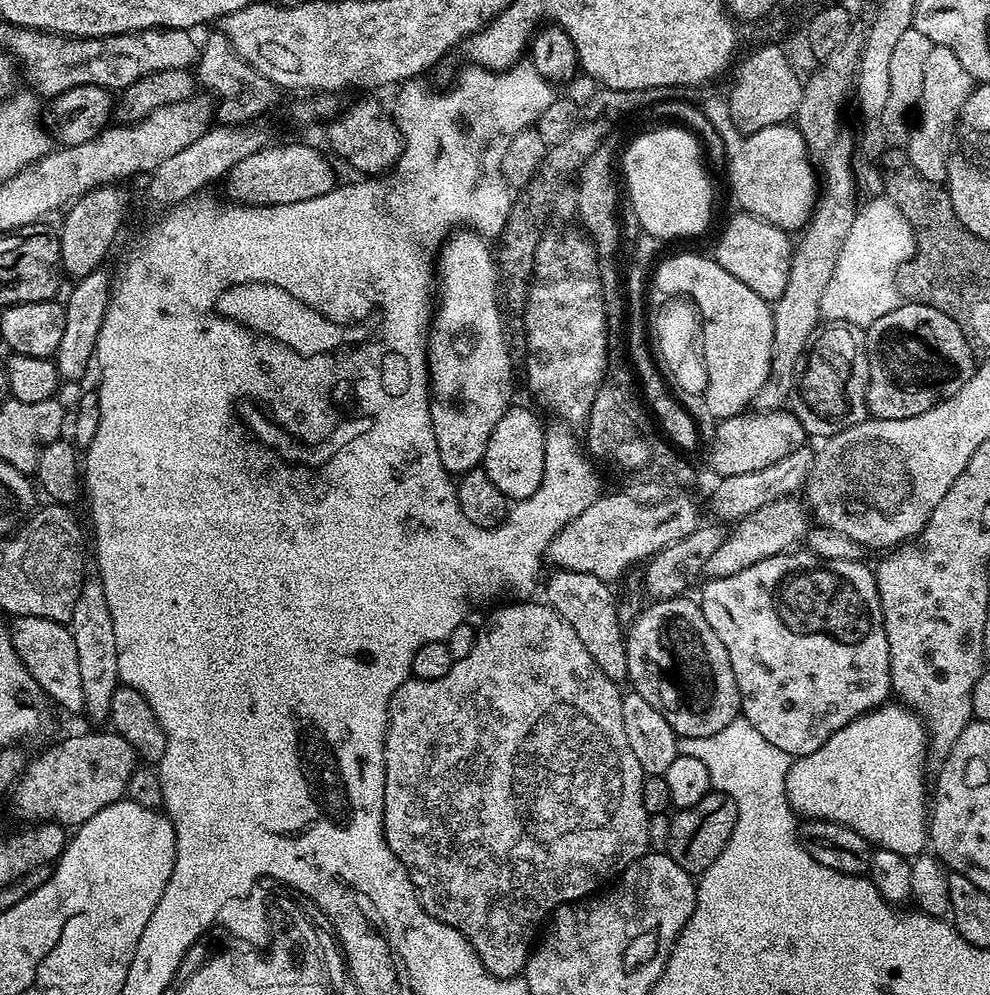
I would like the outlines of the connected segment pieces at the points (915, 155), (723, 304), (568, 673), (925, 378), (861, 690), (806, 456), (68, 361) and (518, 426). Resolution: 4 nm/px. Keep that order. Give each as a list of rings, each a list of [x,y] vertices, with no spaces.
[[[933,46],[926,58],[922,77],[922,94],[914,109],[914,119],[908,130],[906,151],[914,170],[929,182],[943,185],[948,179],[948,159],[956,142],[960,112],[970,98],[974,81],[961,60],[946,46]]]
[[[680,252],[677,256],[668,256],[656,268],[656,288],[665,297],[683,294],[696,305],[700,313],[700,329],[702,330],[702,350],[706,358],[706,390],[702,397],[704,408],[719,422],[739,416],[745,411],[747,404],[755,401],[758,390],[767,382],[772,361],[774,346],[774,318],[769,301],[758,298],[746,282],[738,282],[734,274],[726,274],[722,266],[711,255],[699,256],[696,252]]]
[[[540,602],[540,604],[508,604],[508,605],[506,605],[506,606],[505,606],[505,608],[500,608],[500,609],[498,609],[498,610],[497,610],[497,612],[496,612],[496,613],[494,613],[494,614],[493,614],[493,616],[492,616],[492,617],[490,617],[490,618],[489,618],[489,620],[488,620],[488,621],[486,621],[486,622],[485,622],[485,624],[484,624],[484,629],[483,629],[483,628],[482,628],[482,627],[481,627],[481,628],[480,628],[480,629],[479,629],[479,631],[477,631],[477,634],[476,634],[476,641],[475,641],[475,642],[474,642],[474,650],[470,650],[470,654],[469,654],[469,655],[468,655],[468,656],[467,656],[467,657],[466,657],[466,658],[462,658],[462,659],[461,659],[461,660],[453,660],[453,662],[452,662],[452,665],[451,665],[451,666],[450,666],[450,674],[446,674],[446,678],[438,678],[438,679],[437,679],[437,680],[417,680],[417,679],[415,679],[415,678],[409,678],[409,679],[407,679],[407,680],[404,680],[404,681],[403,681],[403,682],[402,682],[402,686],[398,686],[398,690],[394,690],[394,694],[393,694],[393,695],[392,695],[392,697],[391,697],[391,698],[390,698],[390,706],[389,706],[389,707],[388,707],[388,729],[387,729],[387,730],[386,730],[386,734],[385,734],[385,735],[384,735],[384,764],[385,764],[385,766],[386,766],[386,786],[385,786],[385,787],[384,787],[384,837],[385,837],[385,838],[386,838],[386,842],[387,842],[387,843],[388,843],[388,845],[389,845],[389,846],[390,846],[390,850],[394,850],[394,854],[395,854],[395,855],[396,855],[396,857],[397,857],[397,858],[398,858],[398,862],[402,862],[402,863],[403,863],[403,864],[405,864],[405,865],[406,865],[406,866],[407,866],[407,867],[408,867],[408,876],[409,876],[409,878],[410,878],[410,879],[411,879],[411,880],[412,880],[412,884],[413,884],[413,886],[415,886],[415,887],[416,887],[416,891],[417,891],[417,893],[418,893],[418,895],[419,895],[419,897],[420,897],[420,905],[422,905],[422,907],[423,907],[423,908],[425,908],[425,909],[426,909],[426,910],[427,910],[427,911],[428,911],[428,913],[430,913],[430,914],[431,914],[431,916],[433,916],[433,917],[434,917],[434,918],[435,918],[435,919],[436,919],[436,920],[441,920],[441,922],[442,922],[442,923],[444,923],[444,924],[449,924],[449,925],[450,925],[450,926],[452,926],[452,927],[453,927],[453,928],[454,928],[454,930],[458,930],[458,931],[459,931],[459,932],[460,932],[460,933],[461,933],[461,934],[462,934],[462,935],[464,935],[464,937],[465,937],[465,938],[467,938],[467,939],[468,939],[468,940],[469,940],[469,942],[471,942],[471,944],[472,944],[472,948],[473,948],[473,949],[474,949],[474,950],[475,950],[475,952],[477,952],[477,954],[479,954],[479,955],[480,955],[480,960],[481,960],[481,961],[482,961],[482,962],[483,962],[483,963],[484,963],[484,969],[486,969],[486,971],[488,971],[488,972],[489,972],[489,973],[490,973],[490,974],[494,974],[494,975],[495,975],[495,976],[498,976],[498,977],[501,977],[501,978],[516,978],[516,977],[519,977],[519,976],[520,976],[520,975],[521,975],[521,973],[523,973],[523,971],[524,971],[524,965],[525,965],[525,964],[527,964],[527,963],[528,963],[528,957],[529,957],[529,955],[530,955],[530,949],[531,949],[531,948],[532,948],[532,947],[533,947],[533,944],[534,944],[534,939],[533,939],[533,940],[532,940],[532,935],[534,935],[534,934],[535,934],[535,932],[536,932],[536,928],[535,928],[535,924],[536,924],[536,923],[538,923],[538,922],[539,922],[539,920],[541,920],[541,922],[544,922],[544,921],[547,921],[547,920],[548,920],[548,919],[549,919],[549,917],[551,917],[551,915],[552,915],[552,913],[553,913],[553,912],[555,912],[555,911],[556,911],[556,909],[558,909],[558,908],[561,908],[561,906],[562,906],[562,905],[563,905],[563,904],[571,904],[571,903],[573,903],[573,902],[575,902],[575,901],[577,901],[577,900],[582,900],[582,899],[585,899],[585,898],[588,898],[588,897],[591,897],[591,896],[592,896],[592,895],[593,895],[593,893],[595,893],[595,892],[596,892],[596,891],[597,891],[597,889],[599,889],[599,888],[596,888],[596,887],[598,887],[598,886],[599,886],[599,884],[604,884],[604,883],[606,883],[606,882],[607,882],[607,880],[608,880],[608,879],[610,879],[610,880],[609,880],[609,881],[611,881],[611,880],[612,880],[612,879],[613,879],[613,878],[616,878],[616,877],[619,877],[619,875],[620,875],[620,873],[621,873],[621,872],[623,872],[623,871],[624,871],[624,869],[625,869],[625,868],[629,868],[629,867],[630,867],[630,865],[631,865],[631,864],[633,864],[633,862],[635,862],[635,860],[637,860],[637,859],[638,859],[638,858],[642,858],[642,857],[643,857],[643,856],[644,856],[644,853],[645,853],[645,852],[647,852],[647,851],[649,851],[649,844],[648,844],[648,821],[649,821],[649,814],[648,814],[648,811],[647,811],[647,810],[646,810],[646,806],[642,806],[642,786],[643,786],[643,785],[644,785],[644,781],[645,781],[645,779],[646,779],[646,773],[645,773],[645,772],[644,772],[644,770],[643,770],[643,768],[642,768],[642,766],[640,766],[640,765],[639,765],[639,762],[638,762],[638,759],[636,759],[636,758],[635,758],[635,756],[634,756],[634,752],[633,752],[633,751],[632,751],[632,750],[631,750],[631,748],[630,748],[630,744],[629,744],[629,743],[628,743],[628,741],[627,741],[627,738],[626,738],[626,731],[625,731],[625,727],[624,727],[624,726],[623,726],[623,722],[622,722],[622,704],[623,704],[623,695],[622,695],[622,692],[621,692],[621,690],[620,690],[620,691],[619,691],[619,690],[618,690],[618,689],[616,689],[616,688],[619,688],[619,687],[617,687],[617,685],[616,685],[616,684],[615,684],[615,683],[614,683],[614,681],[613,681],[613,680],[611,680],[611,679],[610,679],[610,678],[606,678],[606,674],[602,674],[602,670],[598,670],[598,665],[597,665],[597,664],[596,664],[596,663],[594,663],[594,658],[590,658],[590,654],[589,654],[589,653],[588,653],[588,651],[587,651],[587,650],[586,650],[586,646],[582,646],[582,641],[581,641],[581,640],[579,640],[579,638],[578,638],[578,634],[577,634],[577,633],[576,633],[576,631],[575,631],[575,630],[573,630],[573,629],[572,629],[572,627],[571,627],[571,626],[569,626],[569,624],[567,624],[567,623],[566,623],[566,621],[564,621],[564,619],[563,619],[563,618],[561,618],[561,616],[560,616],[560,615],[559,615],[559,614],[557,614],[557,612],[555,612],[555,611],[554,611],[554,610],[553,610],[553,609],[552,609],[552,608],[549,608],[549,607],[548,607],[548,605],[547,605],[547,603],[544,603],[544,602]]]
[[[902,302],[890,314],[878,318],[866,329],[868,354],[868,411],[878,420],[901,420],[926,414],[934,406],[943,404],[946,398],[958,394],[974,371],[974,349],[962,334],[958,322],[932,304]]]
[[[793,554],[771,556],[762,562],[754,562],[754,566],[746,566],[746,570],[738,570],[738,574],[730,574],[724,578],[708,578],[703,582],[704,589],[698,595],[698,603],[706,622],[710,622],[710,630],[722,638],[722,646],[726,646],[726,654],[730,654],[730,666],[734,666],[734,678],[740,691],[740,710],[743,719],[748,721],[754,730],[762,734],[770,742],[770,746],[778,746],[789,758],[799,758],[814,754],[842,726],[856,720],[866,712],[880,707],[889,699],[892,692],[890,678],[890,650],[886,642],[884,619],[880,609],[880,595],[876,585],[876,574],[871,567],[859,560],[830,560],[821,563],[821,568],[808,568],[800,572],[800,560]]]
[[[800,445],[798,450],[791,451],[786,458],[780,458],[773,465],[763,467],[762,470],[721,477],[710,498],[710,510],[715,515],[713,517],[726,524],[738,522],[754,510],[769,505],[770,502],[789,499],[799,493],[808,480],[809,472],[813,469],[813,462],[816,460],[815,449],[809,446]]]
[[[97,270],[79,277],[69,294],[68,300],[63,301],[64,313],[66,314],[66,330],[62,334],[62,342],[58,342],[58,350],[54,357],[56,369],[61,381],[83,381],[88,367],[91,369],[96,355],[96,343],[102,330],[104,315],[108,309],[108,299],[112,297],[111,275],[107,276],[104,270]]]
[[[509,407],[507,412],[502,414],[498,426],[494,426],[494,434],[490,434],[490,442],[486,446],[486,454],[482,461],[482,467],[485,474],[502,490],[502,494],[508,497],[509,501],[525,500],[538,490],[542,482],[542,470],[544,469],[544,434],[545,425],[540,425],[540,420],[528,408]]]

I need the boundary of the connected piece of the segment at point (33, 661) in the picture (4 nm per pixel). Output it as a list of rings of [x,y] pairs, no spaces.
[[[18,616],[11,621],[10,631],[18,658],[22,658],[26,670],[30,670],[34,682],[38,682],[49,701],[53,705],[61,704],[68,712],[83,713],[81,671],[78,670],[78,655],[69,629],[50,618]]]

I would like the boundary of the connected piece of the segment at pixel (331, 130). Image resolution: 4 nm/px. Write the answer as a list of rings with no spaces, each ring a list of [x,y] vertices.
[[[360,100],[327,121],[328,144],[360,174],[384,174],[404,153],[405,137],[391,115],[376,100]]]

